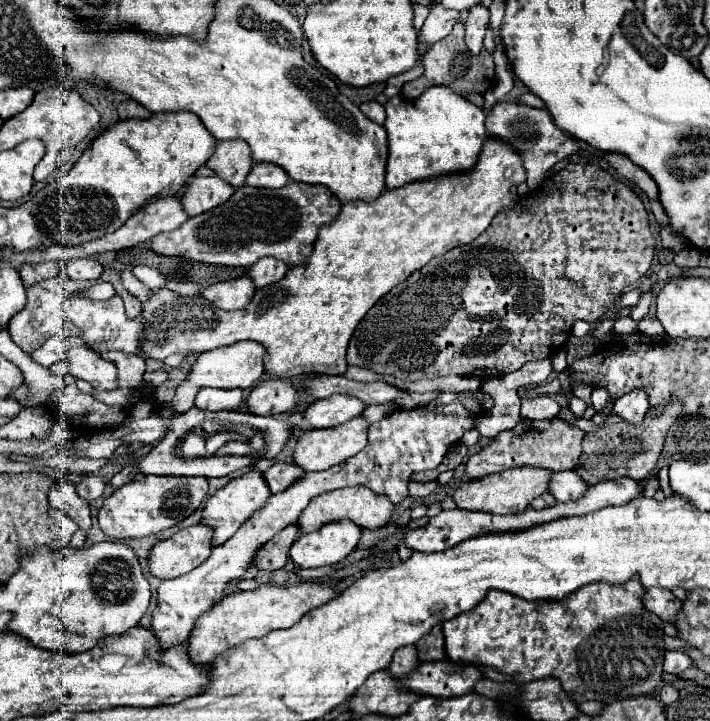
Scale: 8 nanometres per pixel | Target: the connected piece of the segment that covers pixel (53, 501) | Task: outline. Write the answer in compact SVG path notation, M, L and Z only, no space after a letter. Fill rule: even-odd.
M60 481L50 491L50 505L58 511L66 513L76 521L78 527L92 527L92 517L88 509L88 501L80 499L74 491L74 483Z

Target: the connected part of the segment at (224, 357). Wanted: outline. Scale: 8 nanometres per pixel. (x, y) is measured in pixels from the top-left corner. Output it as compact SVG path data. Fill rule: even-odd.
M240 341L236 345L218 347L218 349L198 355L188 379L184 379L176 389L176 395L172 401L174 409L178 413L188 411L194 405L194 397L200 387L216 387L216 389L236 389L236 387L250 389L250 387L254 387L256 381L264 373L264 355L266 355L266 347L262 347L260 343L254 343L254 341Z

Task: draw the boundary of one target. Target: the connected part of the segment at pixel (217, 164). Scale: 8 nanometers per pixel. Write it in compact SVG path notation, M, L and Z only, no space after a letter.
M242 139L218 141L214 155L206 161L206 165L232 187L242 187L246 175L250 173L254 159L250 155L250 147Z

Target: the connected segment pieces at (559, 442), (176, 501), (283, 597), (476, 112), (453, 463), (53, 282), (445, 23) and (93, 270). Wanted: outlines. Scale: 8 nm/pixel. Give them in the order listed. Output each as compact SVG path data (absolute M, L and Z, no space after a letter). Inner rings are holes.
M554 417L550 421L538 421L530 423L522 419L514 429L502 431L496 435L490 445L482 447L478 453L474 453L466 461L466 477L468 479L482 479L490 473L500 473L510 467L522 467L522 465L536 465L536 467L546 467L554 471L566 471L574 469L580 455L582 455L582 439L584 431L568 425L568 421Z
M142 477L118 487L110 497L104 499L102 509L98 511L98 523L108 537L128 539L128 537L146 537L166 531L178 521L186 519L196 511L208 491L206 477Z
M302 581L292 587L262 583L254 591L230 593L220 603L216 603L214 609L208 611L208 615L198 619L198 623L194 625L194 631L190 633L190 639L188 639L190 657L196 659L196 663L212 663L212 659L216 655L248 641L252 637L264 637L266 633L270 633L274 629L290 629L308 611L328 603L338 593L340 591L334 585L318 583L318 581Z
M428 87L420 97L406 99L406 97L392 97L384 103L386 111L386 131L388 131L388 165L386 165L386 187L398 189L410 181L428 179L444 173L454 171L468 171L474 167L480 147L486 135L486 115L488 111L466 101L464 97L452 93L446 87Z
M456 443L456 449L452 449L452 451L446 455L446 461L444 461L444 465L440 467L440 471L442 471L442 469L444 469L444 471L456 469L456 467L462 463L464 457L466 457L466 447L464 447L462 443Z
M58 275L52 279L44 279L42 283L34 283L28 289L26 307L10 319L8 331L14 339L14 343L20 345L26 353L36 351L38 347L42 347L42 343L46 343L54 335L78 335L78 331L74 331L74 325L70 325L70 321L66 319L66 313L64 313L64 301L70 295L70 291L66 289L66 281L68 281L66 275Z
M432 7L428 19L424 21L424 25L418 33L418 41L424 45L434 45L436 41L444 39L452 31L452 25L458 19L460 19L458 11L450 11L444 7Z
M92 257L72 259L66 265L66 275L76 281L96 281L102 275L102 265Z

